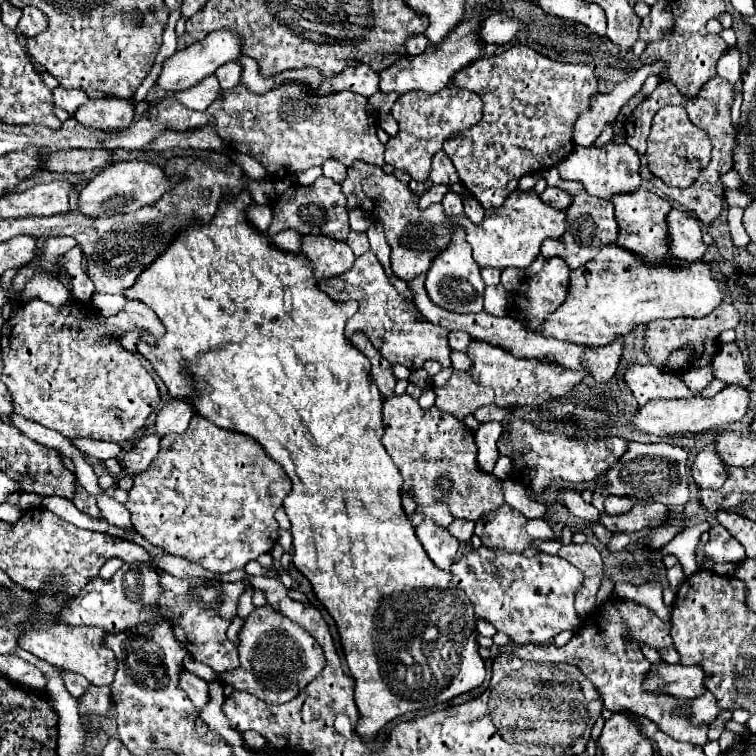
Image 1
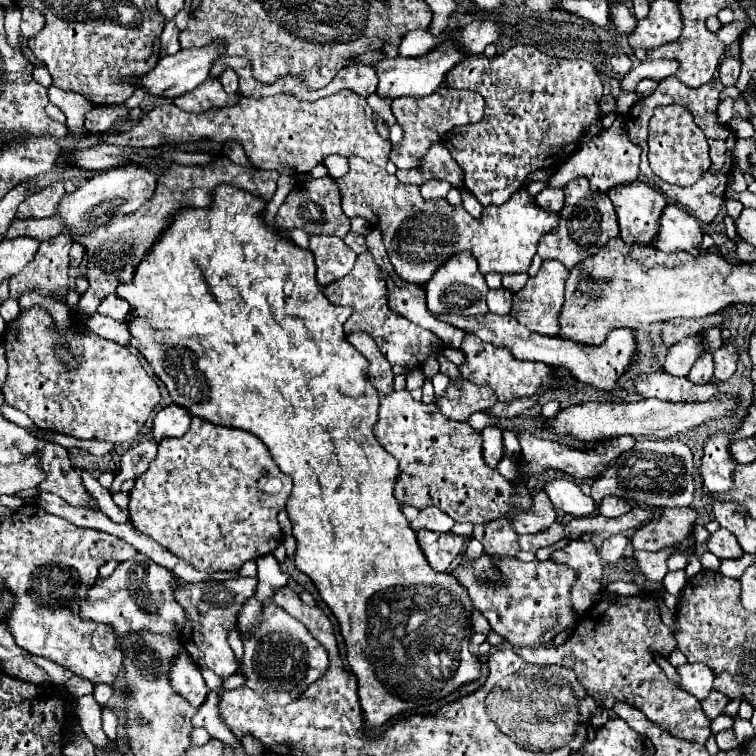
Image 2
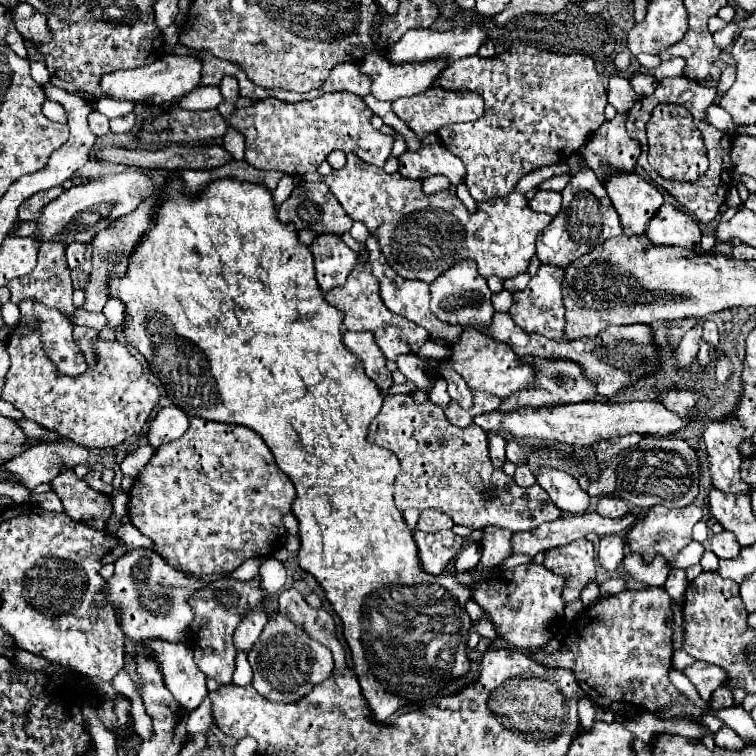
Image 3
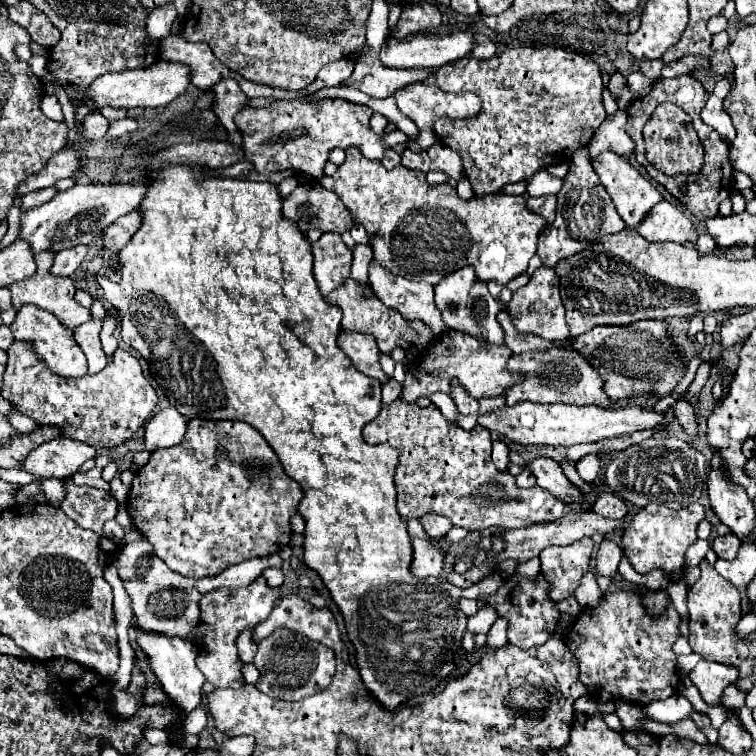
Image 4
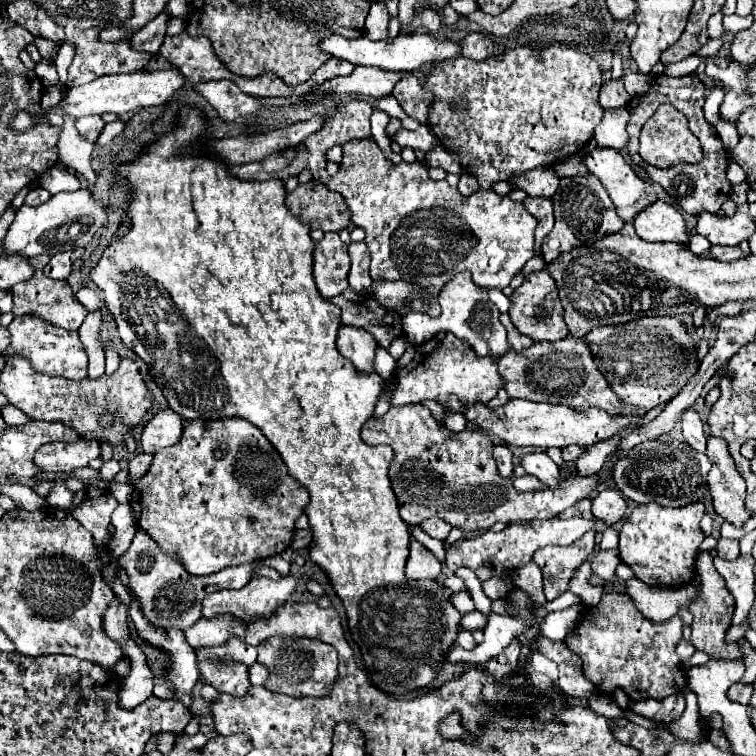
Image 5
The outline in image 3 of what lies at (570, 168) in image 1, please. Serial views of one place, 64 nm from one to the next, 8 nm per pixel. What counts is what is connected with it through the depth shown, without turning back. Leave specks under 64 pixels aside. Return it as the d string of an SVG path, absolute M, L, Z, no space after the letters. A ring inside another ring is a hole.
M616 114L610 122L604 122L582 148L586 164L600 180L604 180L612 170L632 172L636 166L640 144L626 134L624 122L626 116ZM562 174L562 176L548 178L548 180L540 182L540 184L536 186L536 190L552 190L552 192L562 192L562 188L568 184L568 176L570 176L570 174Z

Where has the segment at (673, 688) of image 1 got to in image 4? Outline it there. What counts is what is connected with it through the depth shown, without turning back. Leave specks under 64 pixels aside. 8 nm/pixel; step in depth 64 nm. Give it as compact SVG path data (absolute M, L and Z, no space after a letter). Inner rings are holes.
M700 660L694 666L694 670L688 674L688 678L700 690L700 696L708 706L726 708L722 704L722 694L724 694L726 686L730 686L738 680L738 668L728 666L728 664Z

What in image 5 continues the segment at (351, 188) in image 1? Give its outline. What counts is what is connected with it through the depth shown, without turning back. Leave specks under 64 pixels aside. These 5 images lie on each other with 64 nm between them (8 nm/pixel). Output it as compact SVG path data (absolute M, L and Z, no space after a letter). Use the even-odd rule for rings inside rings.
M374 138L350 140L342 146L342 152L340 172L328 182L328 188L346 198L352 222L366 232L364 242L372 256L372 280L404 280L412 288L422 288L422 292L408 302L412 312L426 312L426 298L436 300L440 288L458 272L470 272L474 284L484 290L502 290L510 284L514 274L522 270L526 260L534 256L534 228L538 222L526 212L522 202L498 196L492 190L478 190L472 196L462 196L458 188L452 188L446 180L432 180L428 170L420 164L392 164Z

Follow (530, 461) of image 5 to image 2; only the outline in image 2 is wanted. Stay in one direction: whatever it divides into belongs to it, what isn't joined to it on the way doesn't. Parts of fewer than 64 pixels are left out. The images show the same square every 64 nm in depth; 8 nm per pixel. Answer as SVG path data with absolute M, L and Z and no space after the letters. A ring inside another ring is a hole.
M552 478L544 486L554 508L570 516L590 516L594 512L594 500L586 496L570 478Z

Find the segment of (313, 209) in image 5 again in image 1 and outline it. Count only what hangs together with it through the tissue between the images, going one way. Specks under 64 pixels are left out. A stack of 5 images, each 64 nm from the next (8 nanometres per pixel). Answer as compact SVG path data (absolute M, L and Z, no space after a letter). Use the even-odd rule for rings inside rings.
M320 176L312 186L292 184L276 202L274 202L274 220L270 228L266 230L268 236L274 236L282 230L298 230L302 234L324 234L336 240L346 240L350 232L348 224L348 212L344 210L344 194L340 190L340 184Z

